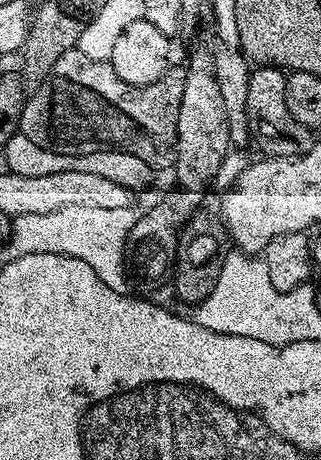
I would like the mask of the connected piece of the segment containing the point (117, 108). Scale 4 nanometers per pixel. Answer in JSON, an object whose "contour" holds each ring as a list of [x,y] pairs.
{"contour":[[[74,49],[63,53],[63,57],[55,61],[44,83],[34,90],[37,92],[26,98],[19,131],[35,141],[35,145],[43,145],[43,149],[51,149],[55,153],[86,155],[100,151],[122,151],[139,157],[139,161],[151,169],[165,167],[168,163],[170,166],[177,158],[177,121],[184,84],[184,74],[180,70],[170,69],[151,85],[127,85],[127,81],[115,73],[108,61],[92,59],[87,57],[87,53]]]}

